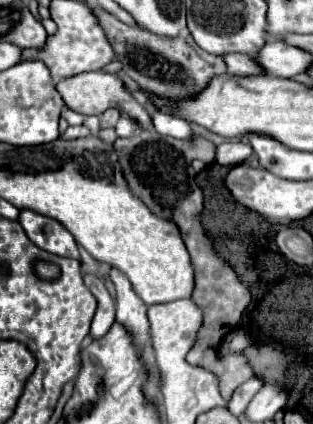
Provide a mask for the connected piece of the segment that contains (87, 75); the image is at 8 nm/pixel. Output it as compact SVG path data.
M84 72L80 76L70 76L66 80L60 80L56 84L64 104L80 114L94 114L94 112L104 112L108 108L118 108L120 112L124 112L128 118L136 120L142 128L150 128L152 126L152 116L150 112L124 88L122 80L116 74L106 74L106 72Z

